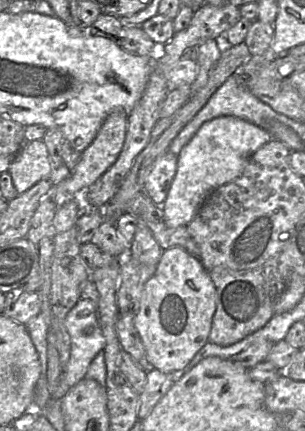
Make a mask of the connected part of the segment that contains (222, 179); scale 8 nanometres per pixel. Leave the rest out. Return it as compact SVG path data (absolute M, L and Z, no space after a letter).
M222 116L203 123L177 156L176 175L161 206L165 224L170 228L187 226L207 197L220 186L238 178L251 154L271 140L272 136L265 129L236 117Z

